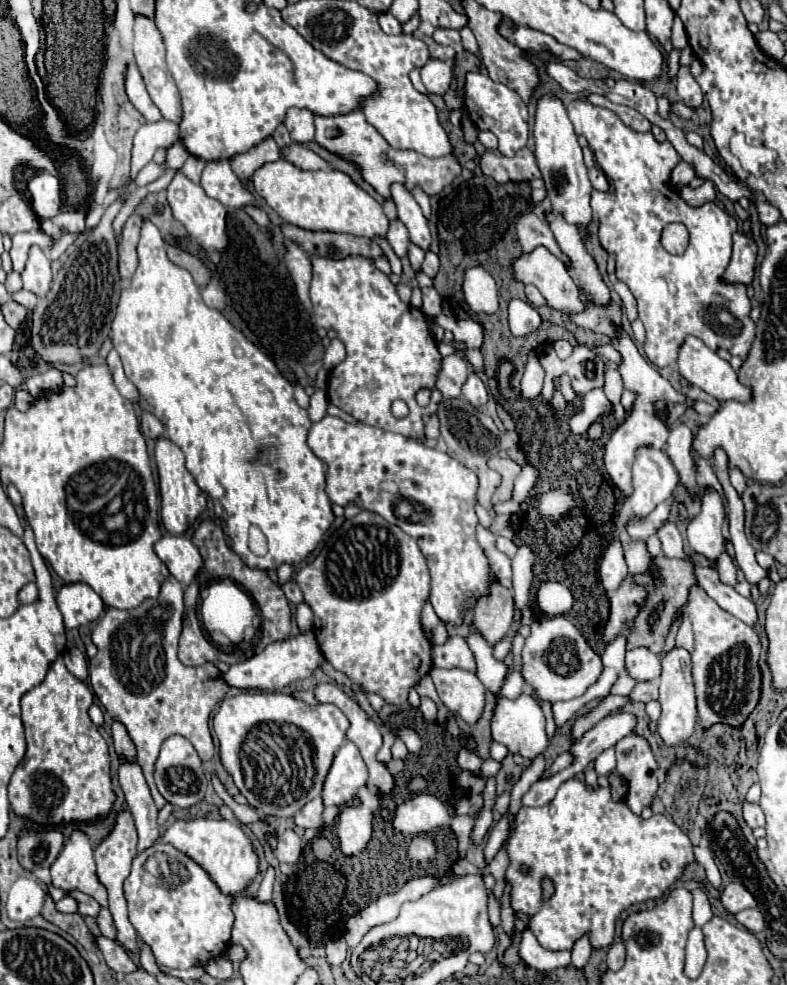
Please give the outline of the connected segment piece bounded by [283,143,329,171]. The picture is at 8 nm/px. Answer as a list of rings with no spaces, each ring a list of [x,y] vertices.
[[[291,143],[287,151],[283,151],[285,159],[289,159],[291,163],[295,163],[301,169],[309,169],[309,171],[317,171],[317,169],[327,169],[329,163],[319,157],[317,153],[313,153],[311,149],[299,145],[299,143]]]

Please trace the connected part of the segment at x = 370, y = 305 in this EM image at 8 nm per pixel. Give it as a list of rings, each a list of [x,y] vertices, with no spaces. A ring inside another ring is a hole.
[[[311,257],[311,265],[313,323],[323,329],[335,329],[347,349],[345,361],[329,375],[329,401],[361,423],[421,439],[423,417],[435,413],[441,401],[441,393],[435,387],[441,353],[429,335],[427,317],[421,309],[403,303],[389,277],[373,261],[367,261],[367,257]],[[419,389],[431,391],[431,403],[427,407],[421,407],[415,399]],[[395,399],[407,403],[407,417],[393,417],[391,405]]]

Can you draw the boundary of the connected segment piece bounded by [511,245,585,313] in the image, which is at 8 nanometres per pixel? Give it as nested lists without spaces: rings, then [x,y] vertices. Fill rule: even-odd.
[[[539,245],[531,253],[521,253],[521,257],[517,257],[511,263],[511,269],[513,269],[513,275],[519,283],[535,285],[551,309],[557,309],[563,313],[581,313],[585,309],[585,303],[581,301],[579,289],[577,289],[575,281],[571,279],[571,275],[567,273],[567,267],[547,247]]]

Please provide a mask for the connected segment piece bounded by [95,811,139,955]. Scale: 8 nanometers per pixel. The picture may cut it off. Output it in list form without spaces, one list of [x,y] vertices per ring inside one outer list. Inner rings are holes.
[[[129,811],[119,813],[117,817],[117,825],[113,829],[113,833],[95,849],[95,863],[97,863],[97,877],[99,881],[107,887],[109,891],[109,911],[113,915],[115,927],[117,927],[117,941],[133,955],[139,955],[139,939],[137,939],[137,931],[135,927],[129,923],[127,919],[127,903],[123,897],[123,881],[129,875],[131,869],[131,861],[137,855],[137,829],[133,825],[133,819],[129,815]]]

